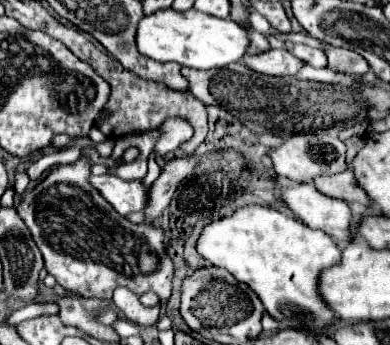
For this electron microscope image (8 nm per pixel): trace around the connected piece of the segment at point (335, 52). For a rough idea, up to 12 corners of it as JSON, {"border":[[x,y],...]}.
{"border":[[327,48],[329,66],[345,74],[365,74],[369,64],[349,48]]}

